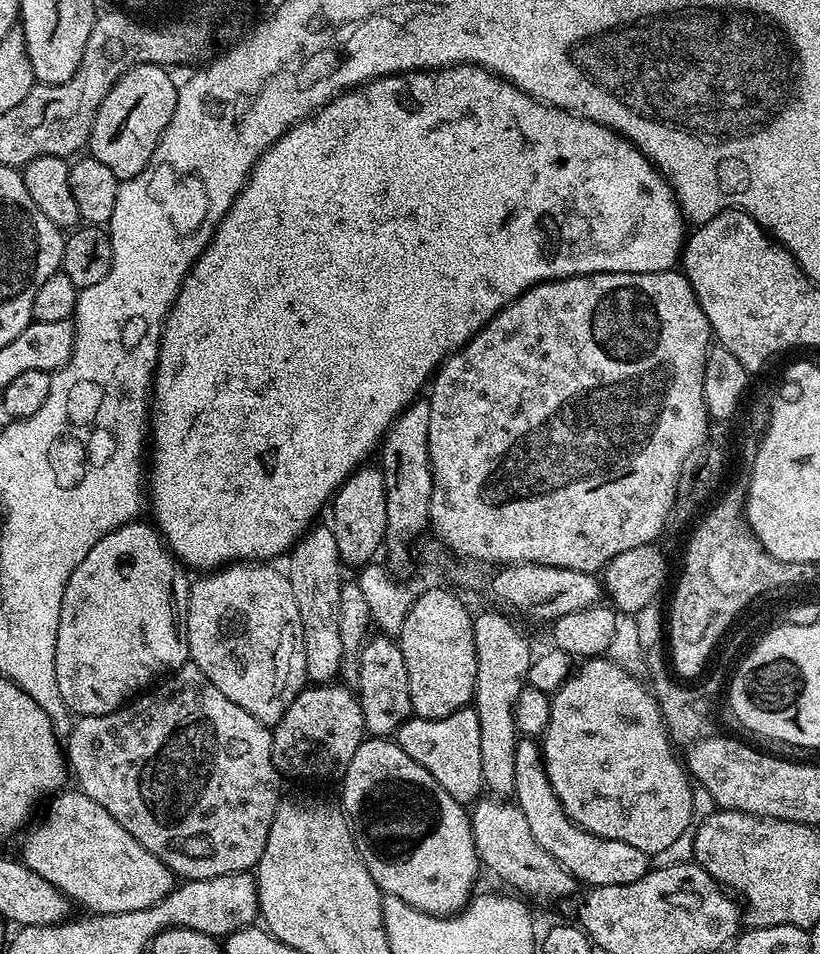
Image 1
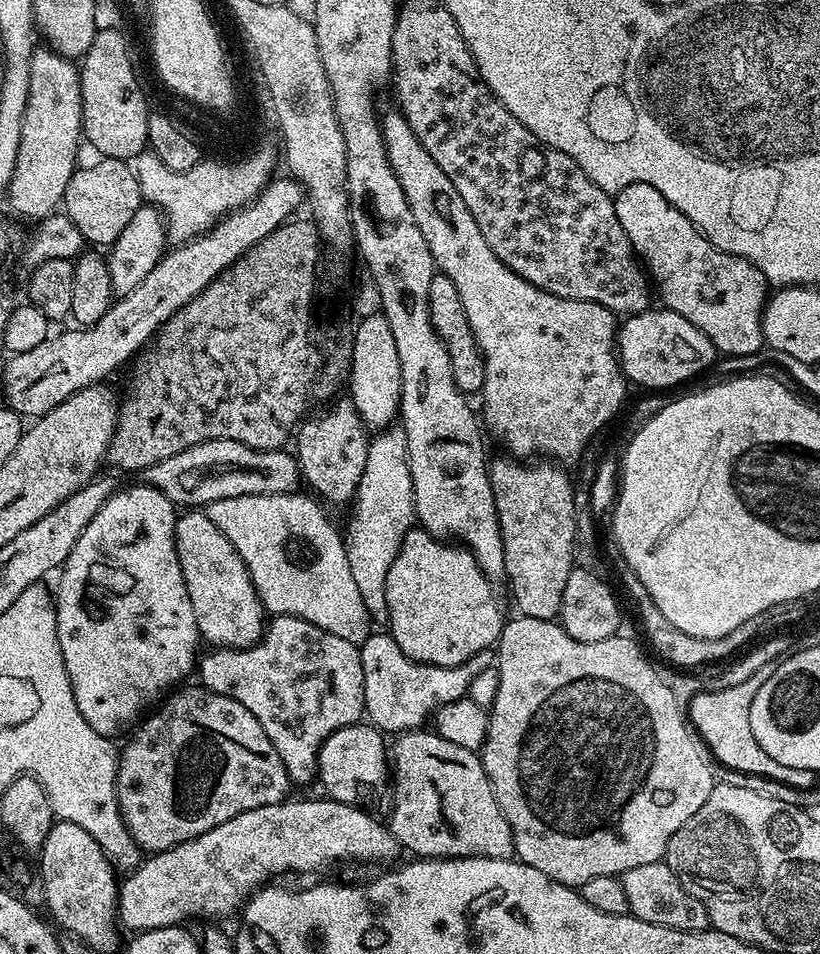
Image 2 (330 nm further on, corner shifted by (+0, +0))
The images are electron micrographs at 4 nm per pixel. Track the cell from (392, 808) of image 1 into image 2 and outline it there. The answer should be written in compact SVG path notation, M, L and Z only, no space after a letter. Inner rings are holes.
M357 722L346 726L342 730L338 730L334 734L330 734L330 738L324 740L324 745L320 751L320 757L316 763L318 773L318 784L325 788L327 799L337 800L343 804L356 804L359 796L363 794L367 788L385 787L386 781L390 776L390 748L386 743L385 733L379 728L368 722Z

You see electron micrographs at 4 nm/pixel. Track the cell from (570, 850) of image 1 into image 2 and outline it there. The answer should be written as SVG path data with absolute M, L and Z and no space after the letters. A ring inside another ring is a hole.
M666 862L634 866L620 876L622 886L626 890L626 898L630 902L630 913L642 922L650 922L654 926L666 926L683 932L709 931L708 911L686 886L674 874L674 870Z

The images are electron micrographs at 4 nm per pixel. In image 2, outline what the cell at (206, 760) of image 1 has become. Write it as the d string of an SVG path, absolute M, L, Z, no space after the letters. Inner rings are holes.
M203 686L195 687L181 687L179 690L173 691L131 733L131 736L133 735L132 741L125 748L121 747L118 752L116 762L116 801L124 819L124 825L128 828L128 833L132 835L136 845L148 854L164 852L168 848L174 847L175 844L181 844L190 838L198 838L198 834L206 834L206 830L214 830L214 826L222 826L222 822L230 822L230 818L242 814L246 810L258 810L258 806L279 804L281 800L289 795L290 781L286 766L282 762L282 758L278 758L278 750L274 750L274 742L270 742L266 730L262 730L262 726L258 726L258 718L254 718L254 714L250 714L250 710L246 710L246 706L242 706L242 702L234 702L234 698L226 698L222 694L211 692L211 690Z

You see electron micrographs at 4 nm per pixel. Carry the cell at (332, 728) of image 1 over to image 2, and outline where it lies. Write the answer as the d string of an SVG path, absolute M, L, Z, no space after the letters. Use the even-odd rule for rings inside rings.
M272 616L267 621L263 636L248 648L213 647L208 651L212 652L205 656L203 653L198 660L199 683L211 692L242 702L242 706L258 718L258 726L262 726L270 742L274 742L274 750L278 750L278 758L282 758L293 785L308 784L311 780L313 783L318 776L316 763L324 740L330 738L330 734L357 723L365 715L364 675L359 647L346 642L346 638L338 638L314 626L301 616Z

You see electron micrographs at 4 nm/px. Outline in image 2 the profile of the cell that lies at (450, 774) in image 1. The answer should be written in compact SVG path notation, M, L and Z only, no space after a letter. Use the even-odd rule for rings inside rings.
M387 631L369 634L359 645L364 675L364 710L367 719L385 734L399 734L420 730L429 723L437 708L454 700L463 700L468 695L474 674L484 668L493 667L491 651L474 654L458 666L434 666L419 664L402 654L398 642ZM392 732L392 733L391 733Z

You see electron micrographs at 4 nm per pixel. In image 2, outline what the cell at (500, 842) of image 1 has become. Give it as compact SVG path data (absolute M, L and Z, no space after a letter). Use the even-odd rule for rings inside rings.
M413 730L401 732L395 737L396 745L393 743L390 748L390 788L392 784L392 813L386 816L388 831L392 837L400 843L405 853L416 858L439 858L442 856L485 856L495 860L507 860L514 853L514 838L510 830L510 822L502 814L498 806L498 798L494 798L494 790L490 786L490 778L486 778L484 764L480 761L479 755L462 746L454 746L454 742L446 742L446 738L436 735L432 730Z

